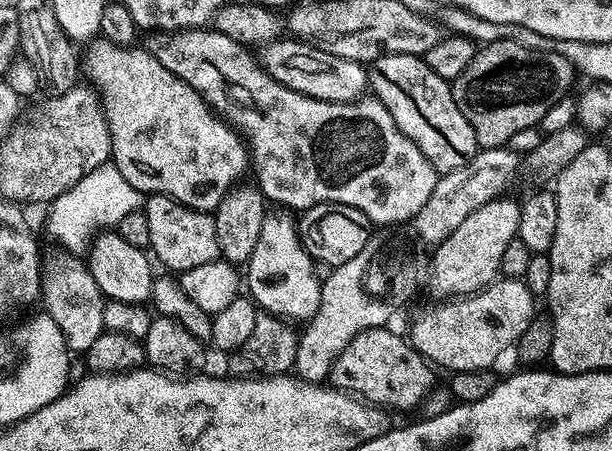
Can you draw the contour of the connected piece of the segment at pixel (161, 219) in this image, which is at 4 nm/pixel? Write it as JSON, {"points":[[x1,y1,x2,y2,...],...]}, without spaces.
{"points":[[151,194,145,199,144,209,148,214,148,228,152,231,149,249,153,257,167,266,167,271,191,270,199,264,208,264,219,257,216,240,216,224,213,213,193,210,163,194]]}

